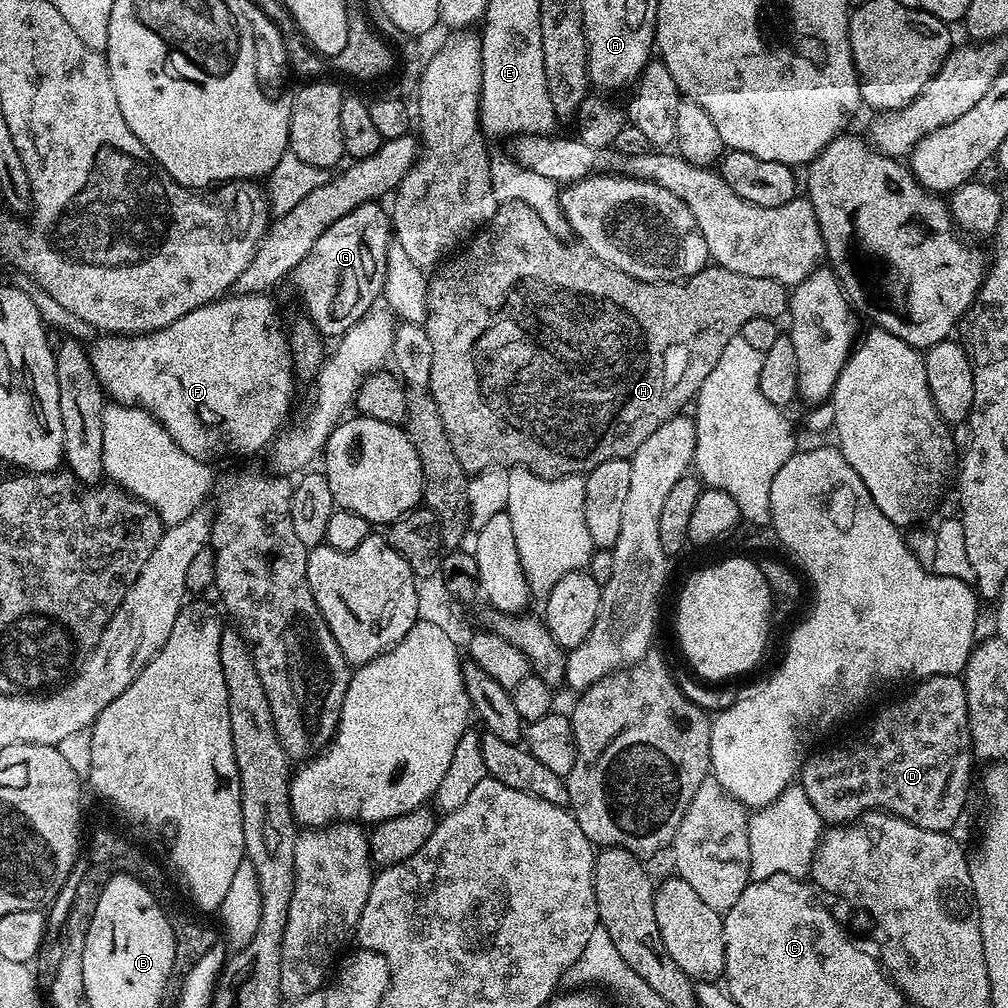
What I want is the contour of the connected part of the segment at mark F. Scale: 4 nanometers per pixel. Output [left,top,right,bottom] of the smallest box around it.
[90,292,298,462]

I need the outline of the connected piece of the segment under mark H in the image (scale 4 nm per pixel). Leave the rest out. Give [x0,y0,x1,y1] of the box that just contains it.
[426,202,789,480]

